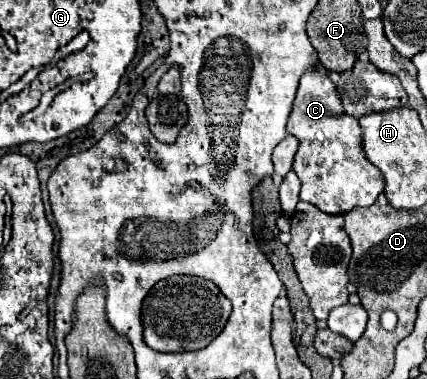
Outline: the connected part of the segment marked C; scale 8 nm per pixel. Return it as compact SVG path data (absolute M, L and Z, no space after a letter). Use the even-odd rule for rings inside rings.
M318 67L304 71L300 77L286 131L300 141L292 169L302 181L302 201L316 205L324 213L344 215L356 207L370 207L384 191L384 177L380 175L380 169L364 155L358 121L344 113L336 85Z

